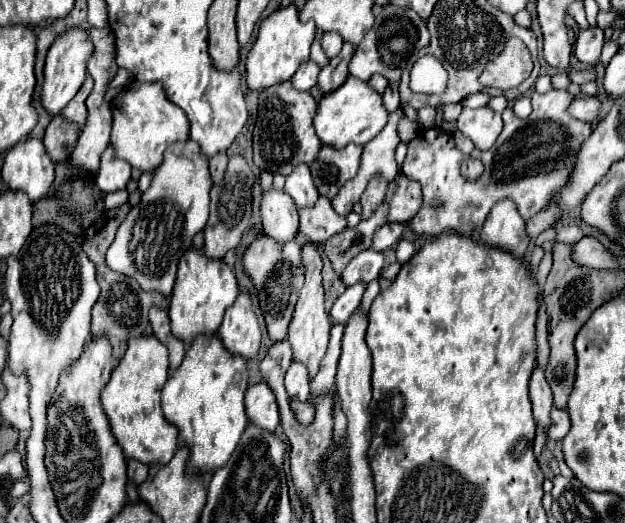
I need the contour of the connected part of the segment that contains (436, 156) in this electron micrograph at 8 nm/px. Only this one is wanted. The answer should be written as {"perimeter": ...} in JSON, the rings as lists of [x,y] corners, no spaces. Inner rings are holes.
{"perimeter":[[[550,90],[546,94],[532,92],[532,114],[526,120],[516,118],[512,112],[512,104],[508,102],[508,106],[502,112],[504,130],[498,136],[496,144],[488,152],[474,152],[474,156],[480,156],[480,160],[486,166],[484,174],[476,182],[468,182],[464,176],[460,176],[460,164],[466,160],[466,154],[462,154],[454,146],[454,140],[448,132],[444,132],[442,128],[420,130],[418,136],[412,142],[408,142],[408,154],[406,154],[406,160],[402,164],[402,172],[408,178],[420,182],[422,194],[424,194],[424,204],[418,210],[418,214],[410,220],[410,230],[416,236],[440,236],[446,230],[454,230],[460,236],[470,236],[476,228],[480,228],[484,224],[490,208],[504,198],[508,198],[516,204],[520,216],[524,220],[538,214],[550,202],[552,194],[558,192],[568,182],[568,176],[570,176],[570,170],[576,162],[576,152],[578,152],[580,144],[592,134],[590,124],[580,122],[568,114],[568,106],[572,100],[574,100],[574,96],[570,96],[566,90]],[[436,198],[444,202],[440,208],[434,208],[430,204]]]}

